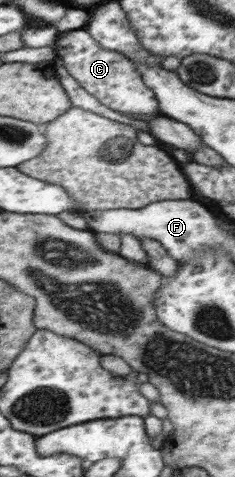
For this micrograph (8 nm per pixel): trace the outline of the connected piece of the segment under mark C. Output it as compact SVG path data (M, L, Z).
M79 28L58 34L53 50L63 62L66 72L99 103L121 114L147 116L161 114L155 94L141 80L139 70L127 57L112 49L102 47L93 36Z

